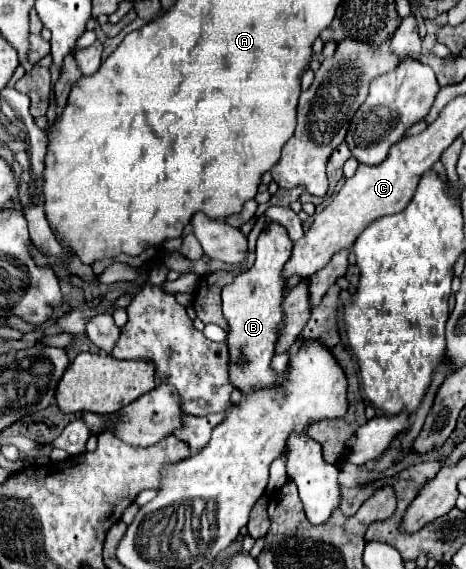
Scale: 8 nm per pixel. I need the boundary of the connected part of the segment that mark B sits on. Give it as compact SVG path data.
M269 222L257 238L255 264L223 288L223 314L229 322L229 378L241 394L249 394L255 388L269 388L277 384L277 374L269 368L269 362L273 358L277 330L283 324L281 304L285 298L285 280L281 278L281 272L291 256L291 248L293 242L287 230L281 224Z

